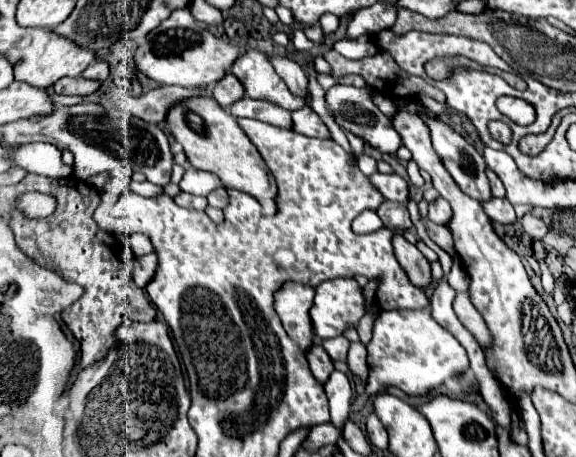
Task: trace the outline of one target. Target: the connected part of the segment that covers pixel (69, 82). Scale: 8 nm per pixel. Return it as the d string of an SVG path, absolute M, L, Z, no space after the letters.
M63 77L53 85L57 95L91 95L101 87L99 81L87 81L83 77Z

